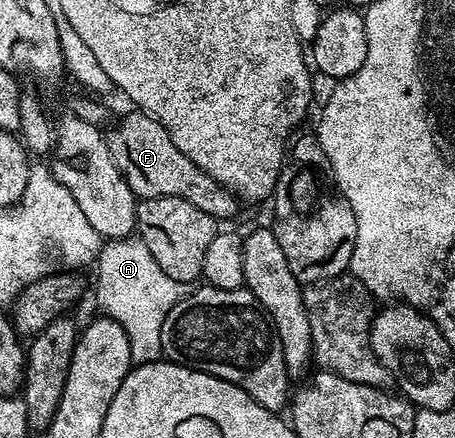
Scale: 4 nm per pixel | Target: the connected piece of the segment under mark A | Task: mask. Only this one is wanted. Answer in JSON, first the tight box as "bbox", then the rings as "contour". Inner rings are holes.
{"bbox":[95,238,183,317],"contour":[[[139,238],[123,240],[105,240],[95,263],[97,269],[97,304],[106,316],[113,317],[113,308],[117,312],[157,312],[157,300],[165,300],[165,309],[171,310],[183,295],[183,285],[175,278],[167,278],[159,270],[159,262],[151,258],[151,250]]]}

